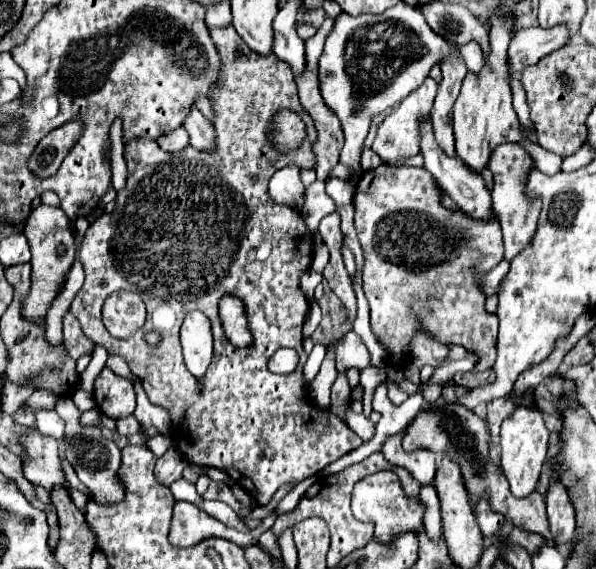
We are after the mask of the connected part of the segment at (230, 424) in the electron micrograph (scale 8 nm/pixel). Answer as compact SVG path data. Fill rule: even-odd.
M233 25L213 27L211 39L215 39L219 55L223 59L219 87L215 89L215 99L211 99L213 109L217 113L215 153L207 155L195 151L193 147L185 147L181 153L167 153L155 141L147 139L127 143L127 187L117 193L115 211L111 215L101 215L99 219L95 219L83 237L79 259L85 267L85 285L75 295L69 311L77 317L83 333L93 343L103 345L109 353L121 355L129 363L129 369L143 379L143 389L151 403L167 407L171 411L173 431L177 431L171 433L171 439L183 451L185 459L195 465L207 465L225 471L237 485L241 485L255 499L257 505L265 507L283 483L299 483L301 479L315 475L341 455L357 449L363 441L345 423L339 423L339 419L335 419L331 411L321 411L319 407L315 407L309 397L309 387L305 385L303 377L307 353L303 349L301 333L305 315L309 311L309 301L299 287L299 271L311 267L311 233L307 231L297 209L273 203L267 193L267 183L275 171L291 163L305 165L303 169L315 169L317 159L313 153L313 143L317 139L317 131L313 119L309 115L307 139L297 151L289 155L273 151L265 139L267 123L273 111L279 107L291 107L293 111L307 115L299 101L297 83L291 67L277 55L255 55L255 51L251 51L243 43ZM123 289L139 293L147 305L147 323L131 339L115 339L111 333L107 333L101 319L105 299L111 293ZM225 293L241 297L247 305L247 317L251 321L255 351L237 349L225 337L217 315L217 301ZM159 305L171 307L175 315L171 327L159 327L157 331L151 321L151 313ZM193 309L207 313L207 317L215 321L215 353L201 383L195 379L195 375L187 371L179 343L179 327L183 323L183 317ZM151 331L161 335L159 345L149 345L145 341L145 335ZM281 347L291 347L299 353L299 365L291 375L275 375L267 369L269 357Z

